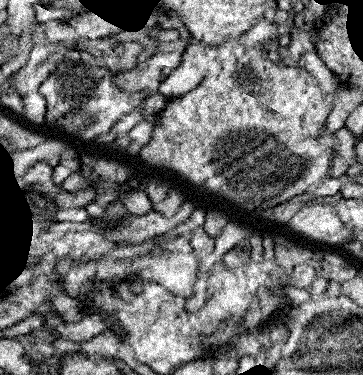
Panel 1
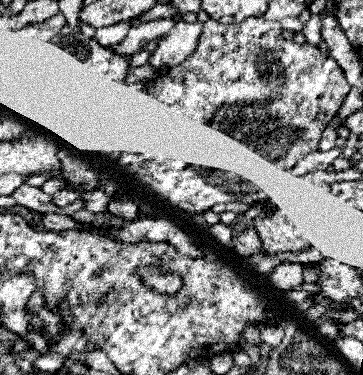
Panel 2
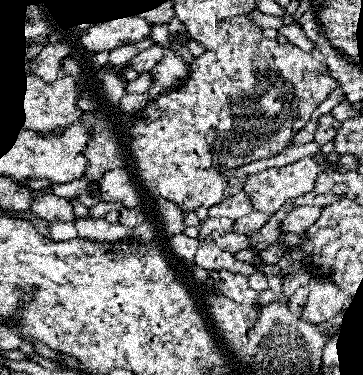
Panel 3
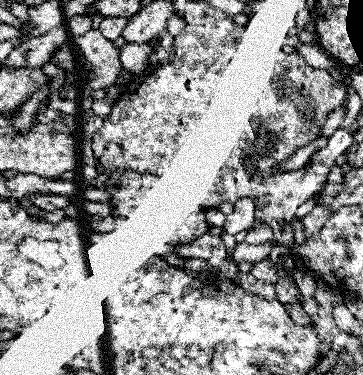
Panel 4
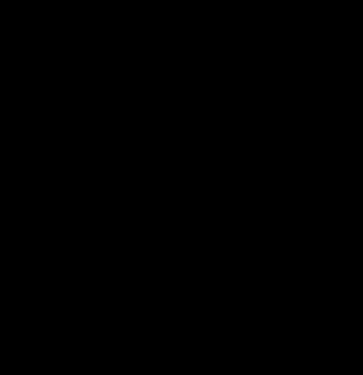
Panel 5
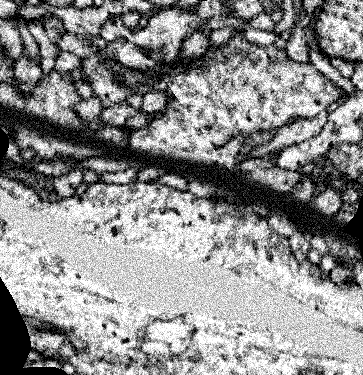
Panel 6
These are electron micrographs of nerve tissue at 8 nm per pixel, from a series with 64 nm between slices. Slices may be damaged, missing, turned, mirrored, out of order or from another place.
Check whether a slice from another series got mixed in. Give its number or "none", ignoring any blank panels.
none

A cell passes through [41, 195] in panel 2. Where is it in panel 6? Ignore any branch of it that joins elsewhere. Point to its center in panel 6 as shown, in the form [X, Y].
[65, 186]

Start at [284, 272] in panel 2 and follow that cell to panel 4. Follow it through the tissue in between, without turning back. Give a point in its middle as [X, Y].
[314, 221]

